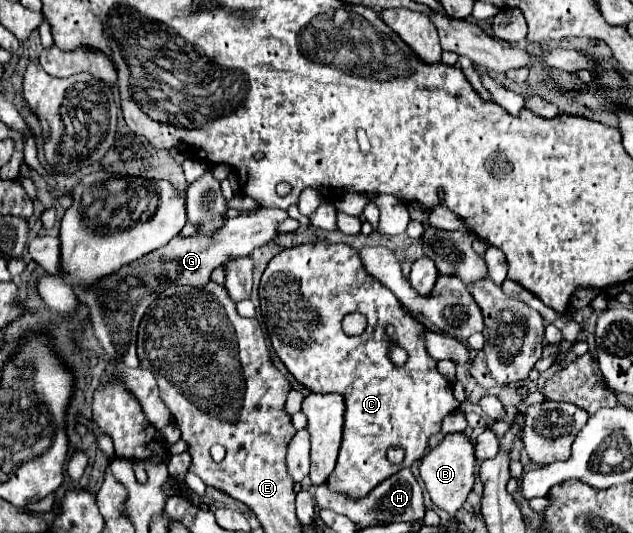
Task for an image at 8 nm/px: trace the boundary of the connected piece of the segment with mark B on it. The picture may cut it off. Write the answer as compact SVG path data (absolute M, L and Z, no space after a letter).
M450 433L442 439L440 445L430 449L420 463L420 479L426 485L426 491L430 493L430 499L434 505L444 509L446 513L454 515L466 501L468 493L474 487L474 469L476 469L476 457L474 457L474 447L468 441L464 433Z

